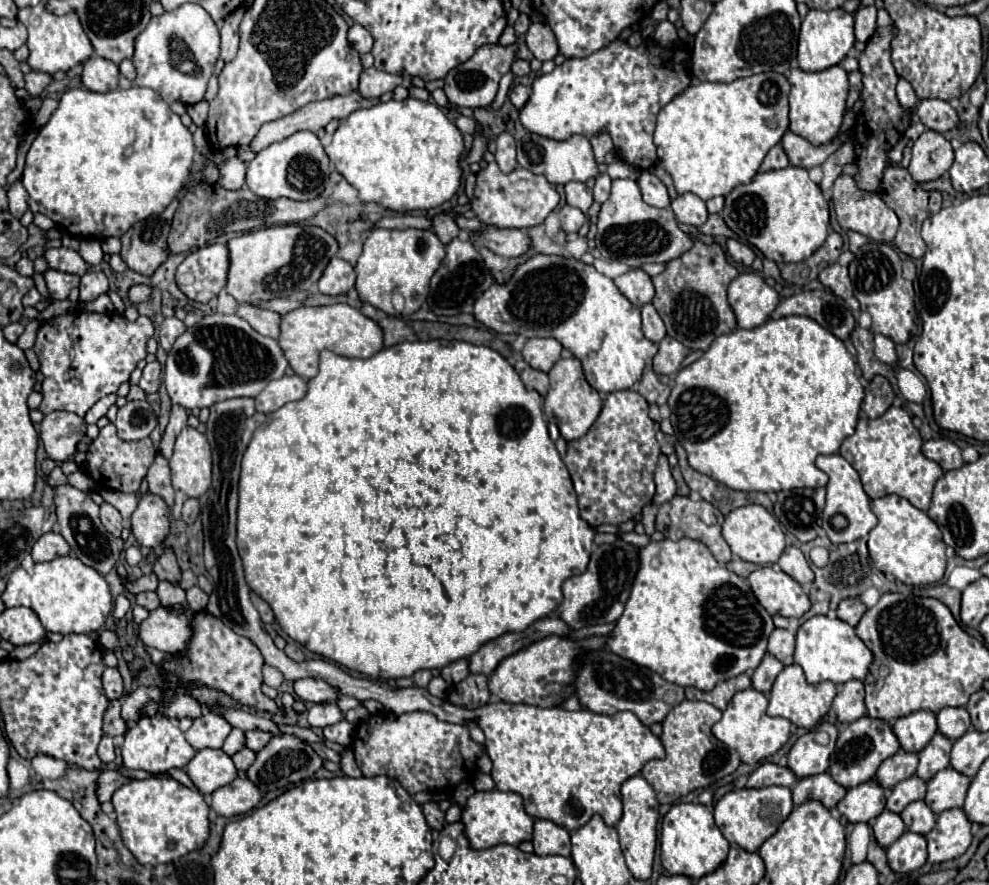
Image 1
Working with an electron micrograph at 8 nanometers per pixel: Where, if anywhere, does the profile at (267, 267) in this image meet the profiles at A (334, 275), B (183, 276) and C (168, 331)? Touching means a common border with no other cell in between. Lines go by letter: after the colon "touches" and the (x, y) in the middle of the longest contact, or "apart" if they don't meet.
A: touches (324, 270)
B: touches (228, 266)
C: apart

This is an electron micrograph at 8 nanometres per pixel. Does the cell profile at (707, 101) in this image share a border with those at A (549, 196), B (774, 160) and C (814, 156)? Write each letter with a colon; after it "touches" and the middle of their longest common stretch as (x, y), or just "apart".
A: apart
B: touches (767, 153)
C: touches (783, 135)

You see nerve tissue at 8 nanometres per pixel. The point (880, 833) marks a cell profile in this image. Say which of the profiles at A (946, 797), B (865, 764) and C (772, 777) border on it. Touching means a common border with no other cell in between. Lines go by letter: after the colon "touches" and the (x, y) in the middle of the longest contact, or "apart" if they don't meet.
A: apart
B: apart
C: apart

